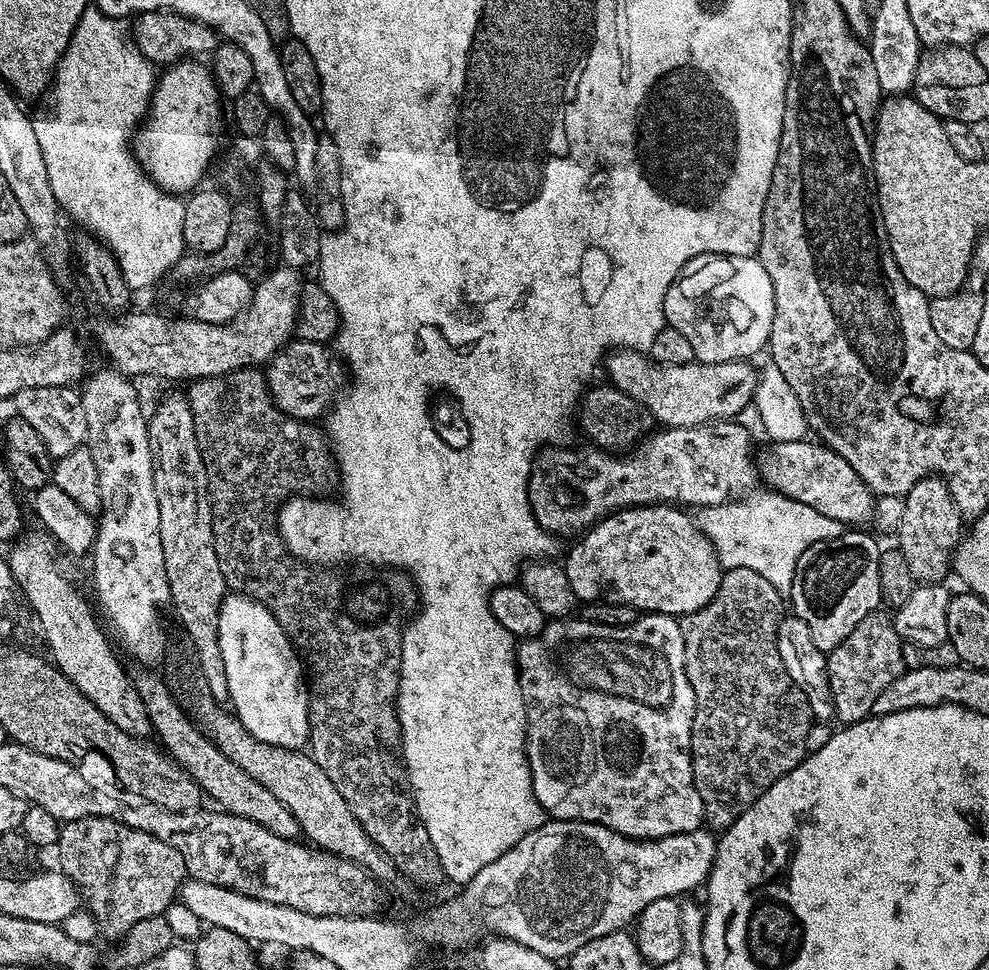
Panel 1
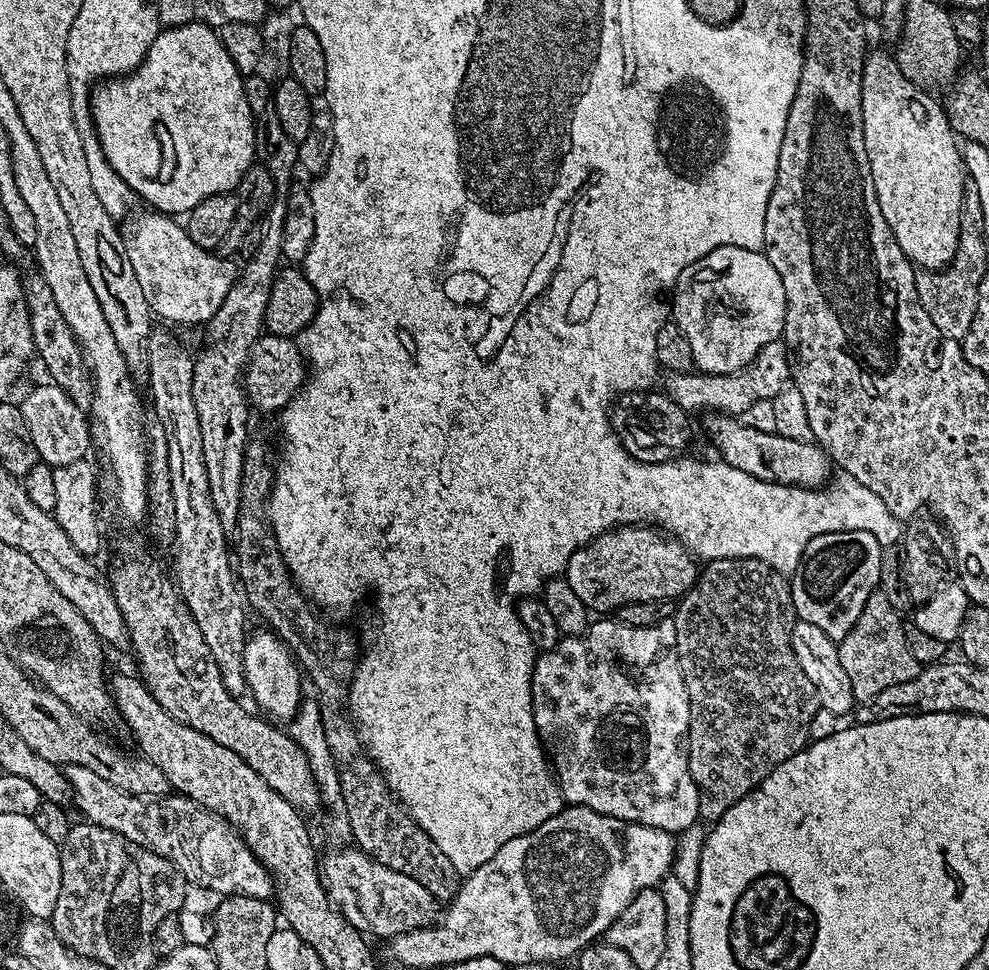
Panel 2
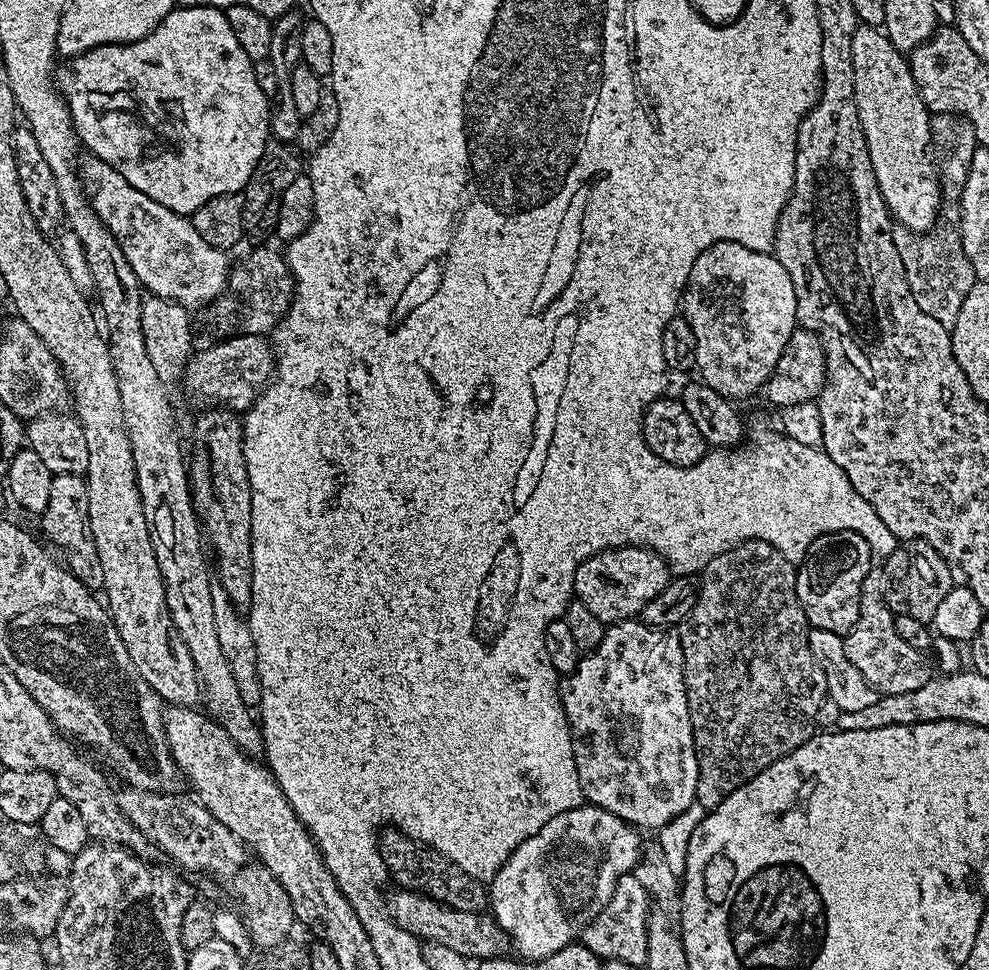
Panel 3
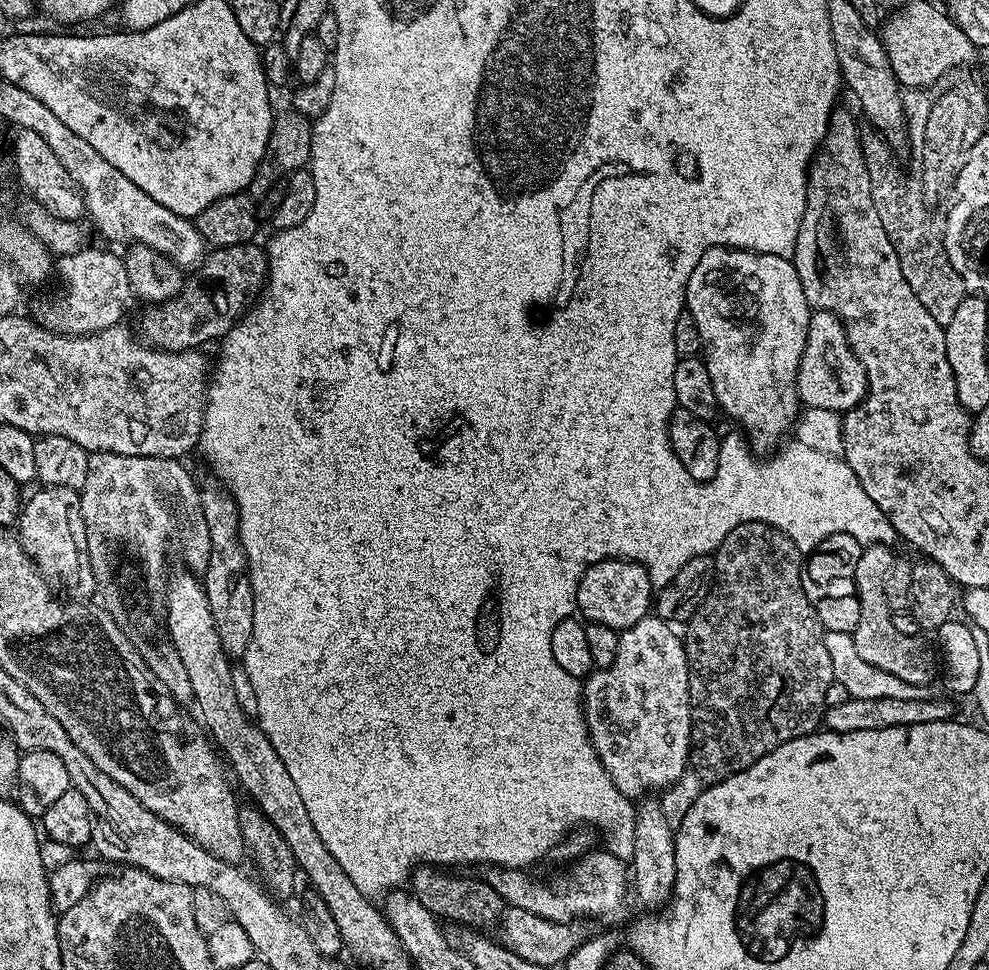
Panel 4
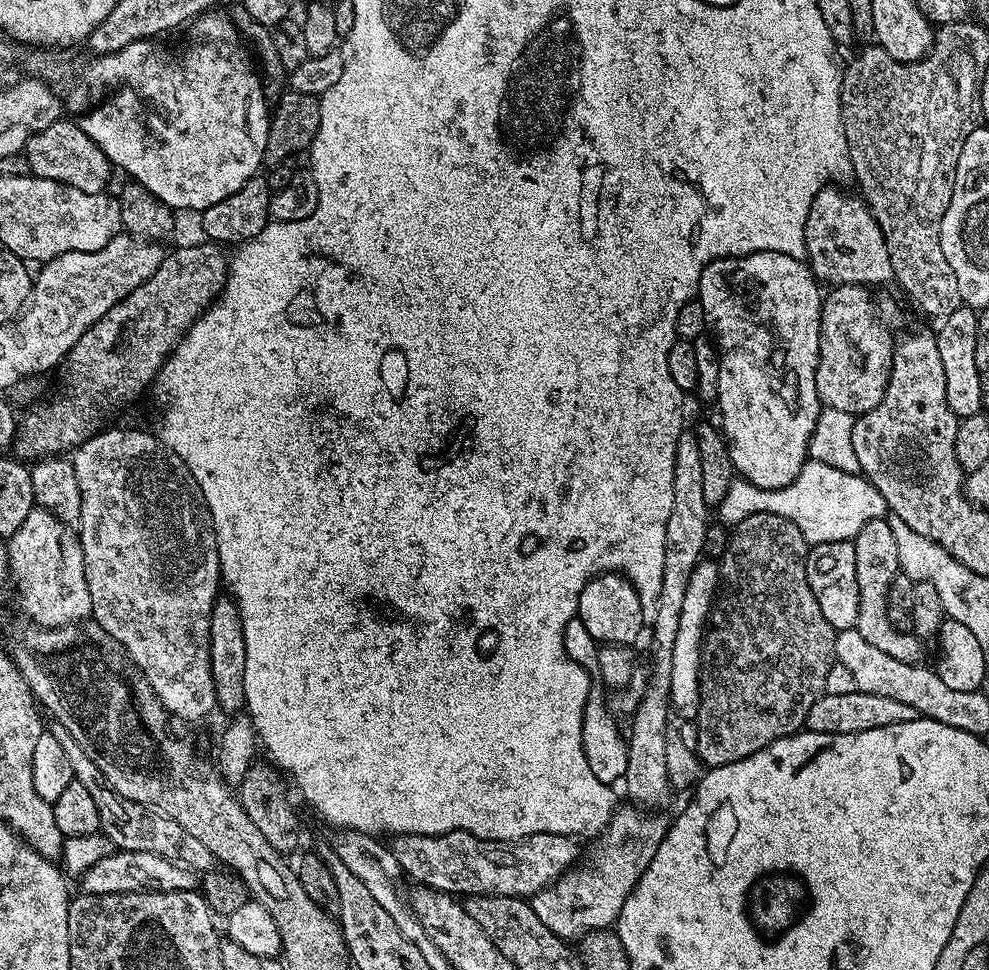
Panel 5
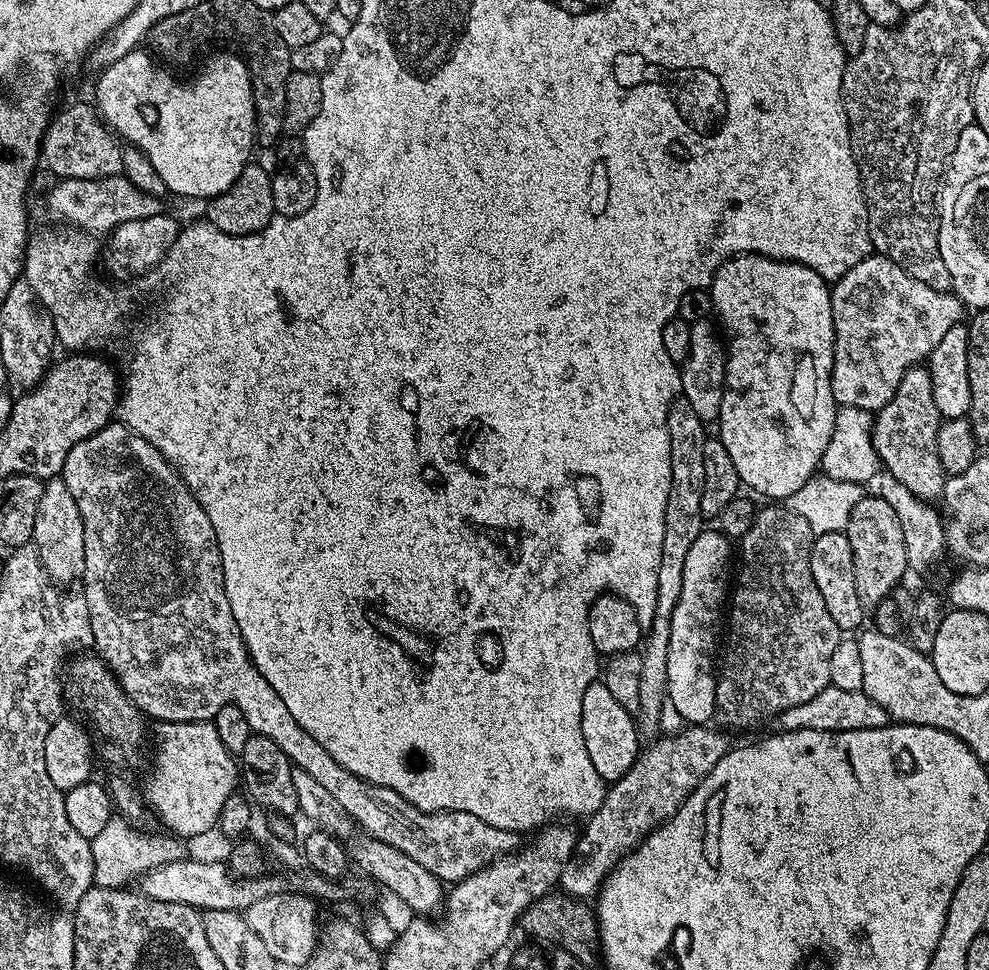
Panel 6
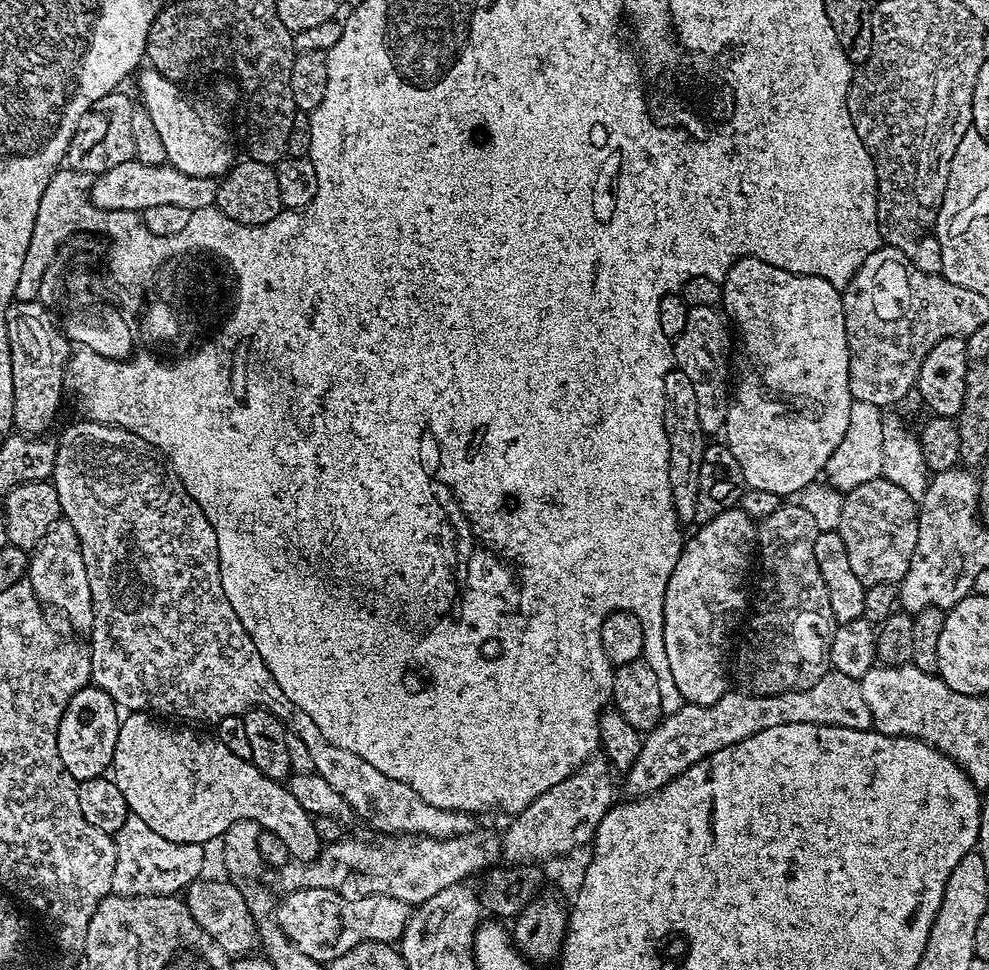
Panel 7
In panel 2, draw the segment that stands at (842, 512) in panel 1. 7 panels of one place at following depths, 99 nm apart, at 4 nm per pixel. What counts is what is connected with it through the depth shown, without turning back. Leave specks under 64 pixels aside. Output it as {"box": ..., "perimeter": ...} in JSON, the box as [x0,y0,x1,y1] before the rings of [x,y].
{"box":[703,412,830,489],"perimeter":[[[708,412],[703,417],[704,432],[708,440],[720,451],[727,467],[742,470],[754,478],[762,478],[771,484],[788,484],[792,488],[823,489],[830,480],[830,461],[823,448],[812,440],[782,438],[775,430],[763,432],[743,419],[727,416],[724,412]]]}

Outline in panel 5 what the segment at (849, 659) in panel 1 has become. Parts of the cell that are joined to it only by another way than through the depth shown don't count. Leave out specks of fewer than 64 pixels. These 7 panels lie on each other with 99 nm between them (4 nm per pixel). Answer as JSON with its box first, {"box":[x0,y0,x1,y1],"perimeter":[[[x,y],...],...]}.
{"box":[854,519,925,664],"perimeter":[[[887,519],[868,520],[854,539],[854,570],[858,574],[858,618],[856,629],[870,646],[907,664],[921,663],[925,658],[921,637],[912,632],[899,632],[890,626],[888,595],[891,582],[901,573],[898,546],[894,546],[894,530]]]}

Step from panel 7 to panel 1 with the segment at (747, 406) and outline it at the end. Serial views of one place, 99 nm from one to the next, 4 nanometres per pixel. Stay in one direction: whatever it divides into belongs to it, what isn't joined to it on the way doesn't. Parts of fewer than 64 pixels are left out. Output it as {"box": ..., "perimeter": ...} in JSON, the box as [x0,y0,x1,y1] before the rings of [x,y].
{"box":[664,254,774,364],"perimeter":[[[705,254],[688,260],[680,276],[666,290],[664,319],[667,327],[679,330],[694,346],[696,360],[702,364],[717,364],[731,360],[748,360],[755,352],[765,351],[774,322],[774,286],[770,274],[756,256],[718,256]]]}

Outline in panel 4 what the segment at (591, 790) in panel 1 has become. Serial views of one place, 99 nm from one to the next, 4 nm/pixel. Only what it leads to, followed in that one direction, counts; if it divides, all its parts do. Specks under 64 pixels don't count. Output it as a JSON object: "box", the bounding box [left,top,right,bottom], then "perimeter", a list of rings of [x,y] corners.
{"box":[583,616,692,797],"perimeter":[[[643,616],[634,626],[620,632],[618,654],[605,668],[596,668],[583,681],[584,724],[596,757],[621,797],[645,797],[655,788],[665,790],[682,778],[690,764],[692,747],[692,707],[688,697],[688,659],[683,639],[677,630],[660,616]]]}

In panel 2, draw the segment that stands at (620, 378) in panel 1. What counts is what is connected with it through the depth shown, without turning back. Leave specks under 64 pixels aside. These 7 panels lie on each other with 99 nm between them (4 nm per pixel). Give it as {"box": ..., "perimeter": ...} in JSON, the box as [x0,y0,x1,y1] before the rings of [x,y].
{"box":[666,340,790,418],"perimeter":[[[775,340],[766,345],[741,372],[710,376],[706,372],[693,370],[673,375],[669,380],[672,381],[666,387],[666,394],[684,412],[724,412],[727,416],[740,418],[747,408],[754,407],[759,400],[771,401],[786,387],[790,380],[790,356],[785,345]]]}

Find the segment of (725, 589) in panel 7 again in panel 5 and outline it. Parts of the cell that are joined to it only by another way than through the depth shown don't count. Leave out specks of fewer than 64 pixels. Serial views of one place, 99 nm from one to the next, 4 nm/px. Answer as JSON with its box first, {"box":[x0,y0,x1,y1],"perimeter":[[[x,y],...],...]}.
{"box":[668,559,720,721],"perimeter":[[[701,559],[690,582],[686,585],[686,599],[682,602],[682,618],[678,634],[674,637],[674,650],[670,658],[670,694],[668,703],[671,711],[676,712],[681,721],[695,721],[700,705],[700,651],[704,645],[704,633],[708,626],[708,617],[712,615],[712,606],[716,593],[720,591],[720,566],[715,559]]]}

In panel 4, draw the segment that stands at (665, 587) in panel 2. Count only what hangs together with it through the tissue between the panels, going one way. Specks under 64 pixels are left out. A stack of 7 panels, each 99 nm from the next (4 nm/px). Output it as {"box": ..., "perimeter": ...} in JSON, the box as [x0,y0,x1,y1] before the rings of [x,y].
{"box":[576,558,654,630],"perimeter":[[[601,558],[598,563],[591,564],[590,567],[584,569],[576,591],[576,607],[579,615],[585,621],[610,626],[617,630],[634,626],[634,622],[638,622],[643,616],[649,615],[653,601],[654,586],[648,577],[648,569],[643,568],[640,564],[635,564],[630,558]]]}

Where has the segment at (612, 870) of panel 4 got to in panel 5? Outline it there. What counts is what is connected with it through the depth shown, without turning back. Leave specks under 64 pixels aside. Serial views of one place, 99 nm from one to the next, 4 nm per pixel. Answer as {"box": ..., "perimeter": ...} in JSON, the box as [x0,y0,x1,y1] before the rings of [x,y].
{"box":[392,832,582,898],"perimeter":[[[447,832],[441,836],[396,836],[392,852],[400,863],[400,868],[416,880],[417,885],[449,893],[457,898],[470,896],[519,896],[531,898],[541,892],[556,879],[563,876],[581,859],[582,848],[575,839],[562,834],[534,834],[519,842],[502,840],[483,840],[469,832]]]}

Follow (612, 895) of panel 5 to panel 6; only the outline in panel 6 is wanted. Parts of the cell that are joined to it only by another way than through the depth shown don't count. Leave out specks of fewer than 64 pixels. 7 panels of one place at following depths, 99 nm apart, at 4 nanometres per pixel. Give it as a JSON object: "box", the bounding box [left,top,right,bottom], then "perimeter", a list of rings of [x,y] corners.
{"box":[558,726,730,902],"perimeter":[[[685,726],[674,736],[661,735],[659,739],[652,742],[657,742],[657,744],[652,744],[649,748],[647,745],[640,752],[624,776],[610,784],[604,793],[602,806],[597,812],[587,817],[585,824],[588,825],[585,826],[584,833],[582,831],[579,833],[576,848],[569,860],[565,862],[558,883],[559,891],[563,895],[583,902],[595,897],[604,884],[604,880],[616,869],[617,864],[629,852],[635,850],[648,833],[659,828],[684,805],[686,798],[690,798],[690,794],[704,781],[706,774],[710,774],[710,770],[714,770],[714,766],[718,766],[720,759],[730,751],[730,743],[728,744],[727,738],[718,729],[712,727]]]}

